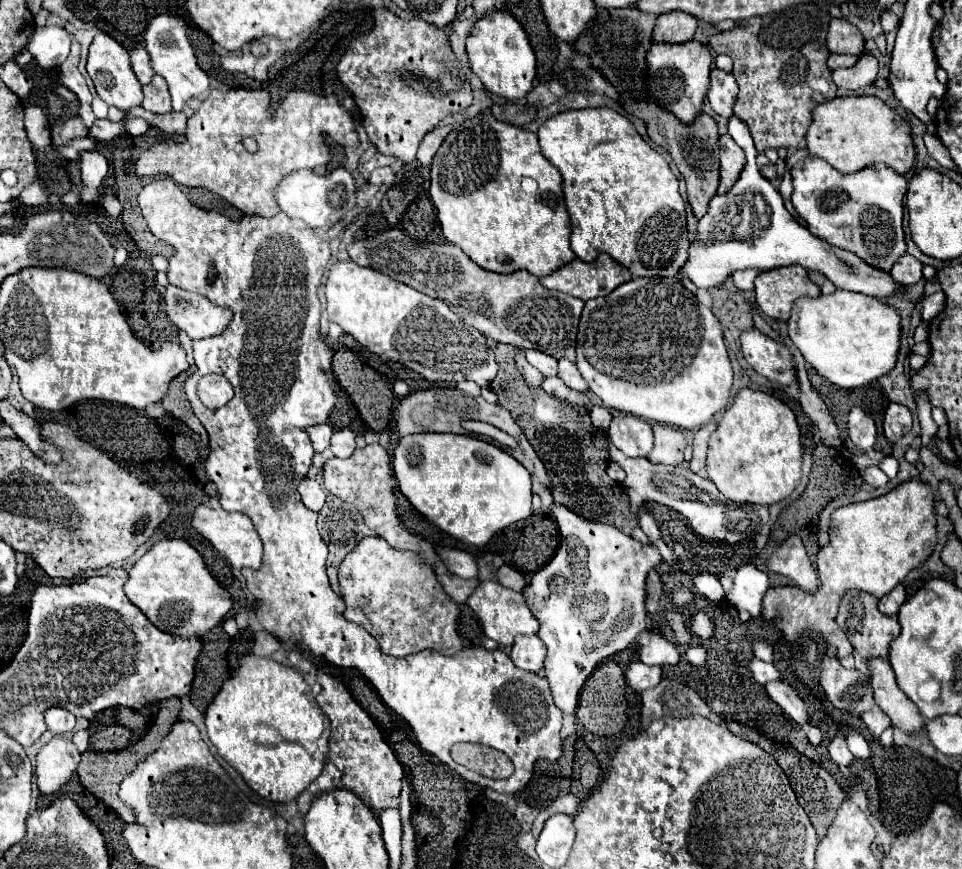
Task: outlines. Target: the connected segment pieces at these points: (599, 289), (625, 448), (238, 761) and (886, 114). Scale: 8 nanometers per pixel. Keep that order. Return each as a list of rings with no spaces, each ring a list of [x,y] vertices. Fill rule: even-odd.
[[[600,254],[594,262],[572,260],[570,264],[558,268],[540,282],[546,288],[560,290],[580,300],[590,300],[598,296],[608,296],[614,288],[628,280],[632,280],[628,268],[616,264],[612,256]]]
[[[620,414],[614,416],[610,430],[608,430],[610,442],[622,450],[626,456],[638,458],[638,456],[648,456],[652,450],[652,428],[646,420],[630,416],[630,414]]]
[[[246,656],[238,672],[226,680],[206,710],[206,730],[218,754],[244,778],[256,796],[268,802],[286,804],[298,798],[322,772],[328,756],[330,720],[322,714],[304,678],[272,658]]]
[[[842,96],[818,104],[812,110],[812,124],[806,132],[808,154],[824,158],[842,174],[852,174],[868,164],[882,162],[904,174],[914,162],[910,126],[876,96]]]

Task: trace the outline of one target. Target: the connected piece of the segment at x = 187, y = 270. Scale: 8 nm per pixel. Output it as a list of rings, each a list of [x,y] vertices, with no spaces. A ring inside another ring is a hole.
[[[162,178],[162,180],[154,180],[150,184],[146,184],[142,188],[142,192],[138,194],[138,206],[142,210],[142,216],[150,228],[150,232],[168,242],[170,246],[176,248],[176,254],[168,260],[168,280],[178,286],[178,288],[184,288],[184,290],[190,290],[190,292],[196,292],[200,296],[206,296],[208,300],[212,300],[212,304],[220,304],[220,306],[228,306],[232,308],[232,324],[228,324],[228,328],[218,334],[218,336],[210,336],[210,338],[204,338],[204,340],[194,340],[194,360],[196,360],[196,374],[188,378],[186,382],[186,396],[194,408],[194,414],[200,418],[202,426],[208,430],[208,436],[210,436],[210,456],[208,460],[204,462],[206,466],[206,474],[208,478],[216,484],[218,488],[218,494],[220,494],[220,504],[224,510],[236,510],[236,512],[242,512],[246,514],[256,532],[260,534],[262,542],[264,542],[264,556],[262,556],[262,566],[258,570],[252,570],[252,568],[244,568],[242,574],[246,578],[246,586],[248,590],[254,594],[254,598],[262,604],[256,612],[258,620],[262,622],[262,626],[268,630],[268,632],[274,632],[278,634],[282,640],[288,640],[288,642],[294,642],[294,644],[304,644],[314,656],[324,656],[328,662],[336,664],[336,666],[354,666],[358,668],[372,684],[374,688],[378,690],[380,698],[396,712],[400,714],[410,726],[412,730],[416,732],[416,738],[420,742],[420,746],[438,756],[444,764],[448,764],[452,770],[460,772],[460,776],[464,776],[464,768],[462,766],[456,766],[456,762],[450,758],[450,748],[452,744],[456,742],[478,742],[478,744],[484,744],[484,746],[490,746],[490,748],[496,748],[500,752],[504,752],[512,764],[514,764],[514,774],[506,780],[490,780],[490,782],[478,782],[478,780],[470,780],[470,782],[476,782],[480,786],[486,786],[486,788],[492,788],[496,792],[504,792],[504,794],[516,794],[520,790],[524,790],[534,774],[534,762],[544,758],[544,760],[558,760],[562,756],[562,738],[560,738],[560,728],[562,728],[562,712],[556,710],[554,706],[554,700],[550,696],[550,688],[548,688],[548,682],[544,676],[538,676],[538,674],[532,674],[532,672],[524,672],[520,668],[516,668],[512,664],[512,660],[508,658],[508,654],[504,654],[502,650],[484,650],[482,646],[469,646],[464,647],[462,652],[454,654],[454,656],[444,656],[440,652],[434,652],[434,650],[422,650],[418,654],[412,654],[412,656],[406,656],[406,658],[394,658],[394,656],[388,656],[388,654],[382,654],[380,648],[378,648],[378,642],[358,624],[354,622],[348,622],[342,612],[344,612],[344,602],[340,596],[336,596],[332,590],[330,590],[330,582],[328,582],[328,576],[326,576],[326,556],[328,556],[328,546],[326,542],[322,540],[322,536],[318,534],[318,528],[316,528],[316,512],[308,510],[302,500],[300,500],[300,494],[296,494],[296,488],[300,484],[300,480],[306,476],[310,464],[312,464],[312,456],[314,456],[314,448],[312,448],[312,442],[308,438],[308,432],[306,428],[308,426],[314,426],[314,424],[322,424],[328,420],[330,416],[330,410],[334,408],[334,402],[336,402],[336,396],[332,392],[332,386],[328,379],[328,375],[331,375],[330,364],[332,364],[333,352],[320,340],[320,300],[318,300],[318,286],[320,286],[320,278],[322,278],[322,272],[324,272],[324,266],[328,264],[330,260],[330,248],[328,248],[328,242],[322,240],[320,236],[314,234],[314,230],[304,224],[304,220],[298,220],[298,218],[290,218],[290,216],[284,216],[284,212],[276,214],[274,218],[260,218],[260,216],[242,216],[240,220],[230,220],[218,212],[208,212],[208,210],[202,210],[194,204],[190,204],[190,200],[184,196],[184,192],[178,188],[178,184],[170,178]],[[204,374],[222,374],[230,380],[230,384],[234,386],[234,398],[218,408],[218,410],[208,410],[208,408],[202,408],[200,400],[196,398],[196,384],[194,378],[200,378]]]

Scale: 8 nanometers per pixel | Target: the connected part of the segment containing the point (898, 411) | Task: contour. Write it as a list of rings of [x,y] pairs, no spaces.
[[[896,402],[888,404],[886,414],[884,414],[884,436],[888,438],[888,442],[898,442],[910,430],[912,430],[910,410]]]

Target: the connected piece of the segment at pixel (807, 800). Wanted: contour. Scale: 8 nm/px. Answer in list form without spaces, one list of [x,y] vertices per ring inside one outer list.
[[[726,724],[728,730],[732,730],[734,734],[740,734],[740,738],[754,742],[756,746],[760,746],[762,750],[766,750],[768,754],[772,754],[776,758],[776,762],[780,764],[780,768],[786,772],[790,786],[798,798],[798,804],[808,812],[808,818],[812,822],[812,826],[818,832],[818,838],[822,838],[828,830],[828,826],[834,822],[836,810],[840,808],[842,800],[846,798],[844,790],[838,786],[838,782],[832,778],[830,770],[824,764],[834,764],[830,758],[830,752],[826,748],[826,744],[830,744],[832,740],[826,740],[824,736],[818,738],[818,746],[812,744],[812,748],[796,748],[796,752],[792,752],[792,748],[780,748],[780,744],[772,744],[772,740],[764,740],[764,736],[760,736],[760,732],[752,732],[752,728],[740,728],[740,724]]]

